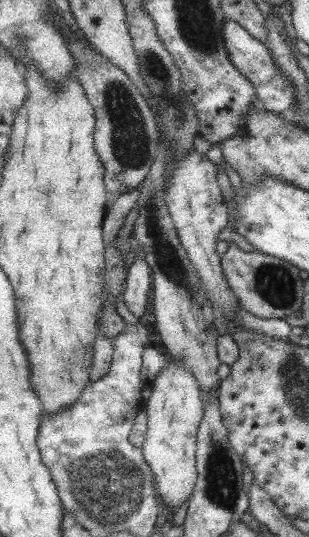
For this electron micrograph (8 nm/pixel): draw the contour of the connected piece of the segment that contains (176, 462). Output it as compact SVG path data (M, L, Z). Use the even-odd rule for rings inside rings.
M165 354L165 365L155 375L150 384L150 396L144 403L144 409L147 414L147 435L143 446L143 458L149 463L151 471L155 474L155 483L157 485L156 493L165 504L171 507L173 512L179 506L190 500L195 485L195 470L197 468L197 452L195 451L195 434L197 426L202 422L203 411L202 392L198 386L198 379L188 371L179 358L173 358L171 355Z

